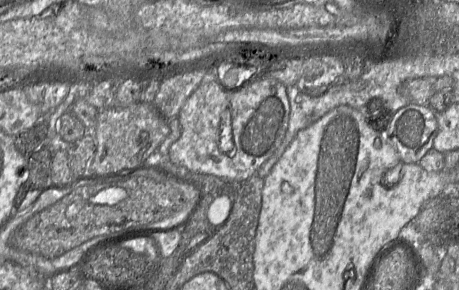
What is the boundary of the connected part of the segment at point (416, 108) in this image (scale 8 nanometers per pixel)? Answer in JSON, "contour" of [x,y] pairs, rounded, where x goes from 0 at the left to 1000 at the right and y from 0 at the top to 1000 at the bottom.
{"contour":[[[889,362],[863,383],[841,441],[874,559],[911,562],[943,510],[952,466],[950,386],[932,362]]]}

